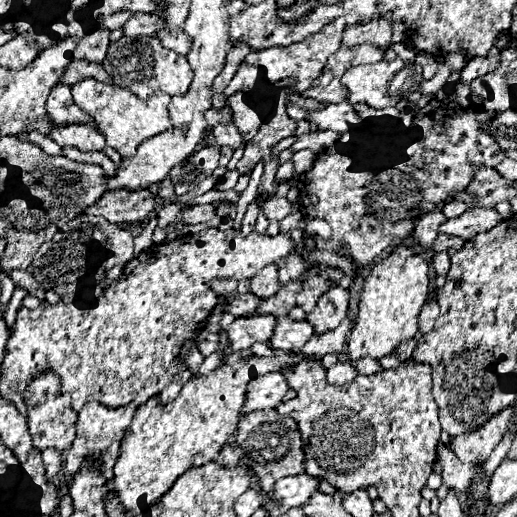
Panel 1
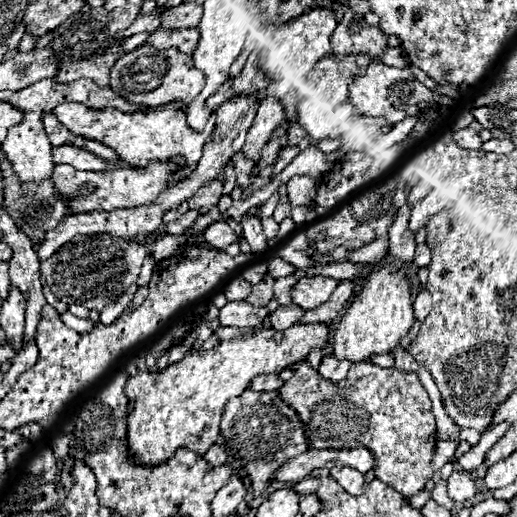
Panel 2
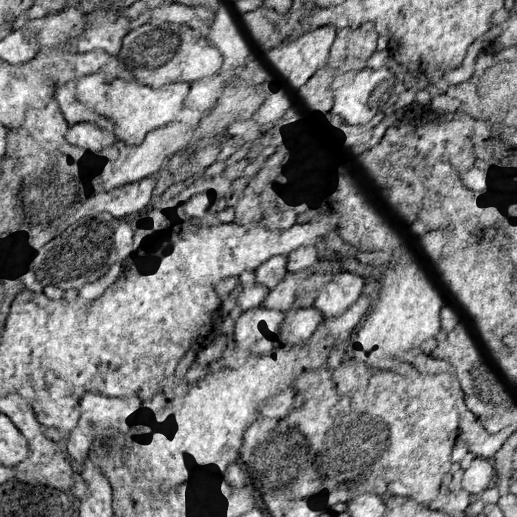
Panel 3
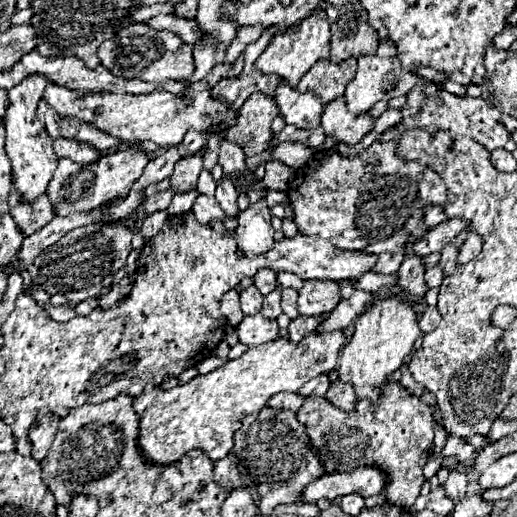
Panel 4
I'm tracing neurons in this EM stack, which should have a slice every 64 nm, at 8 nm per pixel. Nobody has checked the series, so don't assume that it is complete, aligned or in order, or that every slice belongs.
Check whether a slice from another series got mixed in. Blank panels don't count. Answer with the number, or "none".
none

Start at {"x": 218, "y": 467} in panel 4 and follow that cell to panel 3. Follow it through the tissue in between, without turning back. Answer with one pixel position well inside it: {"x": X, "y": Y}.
{"x": 234, "y": 476}

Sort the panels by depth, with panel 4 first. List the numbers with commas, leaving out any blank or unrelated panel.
4, 2, 3, 1

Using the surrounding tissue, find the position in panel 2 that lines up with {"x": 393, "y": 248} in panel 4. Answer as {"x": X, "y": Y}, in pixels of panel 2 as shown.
{"x": 381, "y": 231}

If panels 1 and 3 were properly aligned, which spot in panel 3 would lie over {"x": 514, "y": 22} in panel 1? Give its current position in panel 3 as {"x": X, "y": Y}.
{"x": 489, "y": 29}

